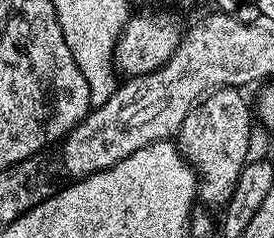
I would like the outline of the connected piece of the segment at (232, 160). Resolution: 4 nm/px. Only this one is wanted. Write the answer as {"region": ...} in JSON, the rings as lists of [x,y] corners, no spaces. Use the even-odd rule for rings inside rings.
{"region":[[[240,88],[215,89],[193,106],[183,119],[175,144],[197,174],[200,204],[224,207],[235,191],[235,183],[245,166],[249,153],[249,128],[255,125],[251,105],[245,102]]]}

